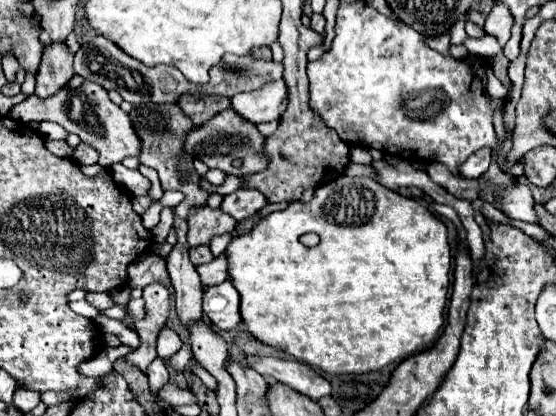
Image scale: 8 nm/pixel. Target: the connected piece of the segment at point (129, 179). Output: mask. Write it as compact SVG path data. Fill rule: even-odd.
M118 162L118 164L112 164L112 174L114 174L114 182L122 192L130 196L148 196L152 184L138 170L128 170Z

